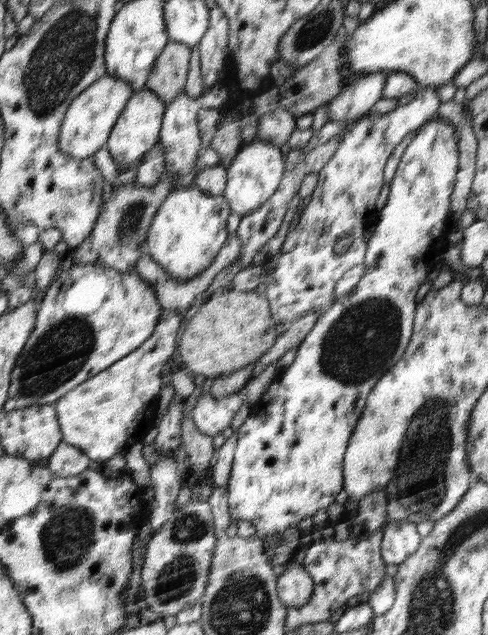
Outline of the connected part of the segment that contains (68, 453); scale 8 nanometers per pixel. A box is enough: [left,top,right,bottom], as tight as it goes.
[47,441,93,478]

